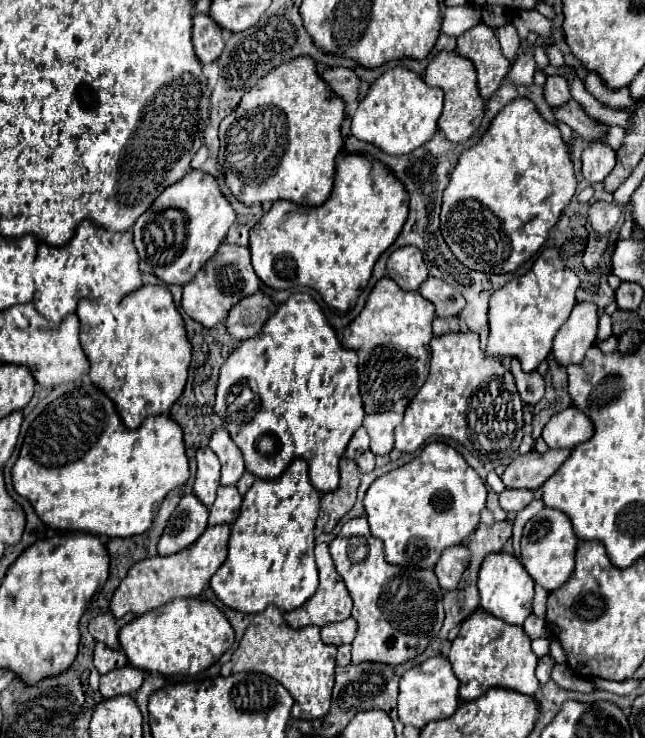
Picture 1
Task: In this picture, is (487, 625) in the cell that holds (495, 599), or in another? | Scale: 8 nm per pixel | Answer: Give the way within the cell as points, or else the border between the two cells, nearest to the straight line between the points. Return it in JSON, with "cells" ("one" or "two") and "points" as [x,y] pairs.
{"cells":"two","points":[[479,609],[484,610],[484,612],[488,612],[488,614],[491,614],[496,618],[500,618],[500,620],[503,620],[508,624],[522,627]]}

